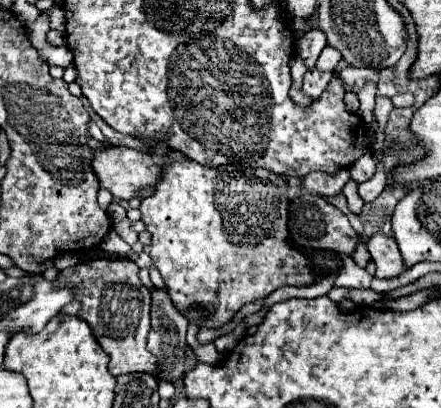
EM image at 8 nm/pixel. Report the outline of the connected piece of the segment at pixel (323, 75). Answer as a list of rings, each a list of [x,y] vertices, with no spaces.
[[[308,69],[306,77],[304,77],[304,91],[308,95],[312,95],[314,99],[318,99],[322,95],[322,91],[326,89],[326,85],[330,83],[332,77],[334,77],[334,73],[318,71],[318,69]]]

